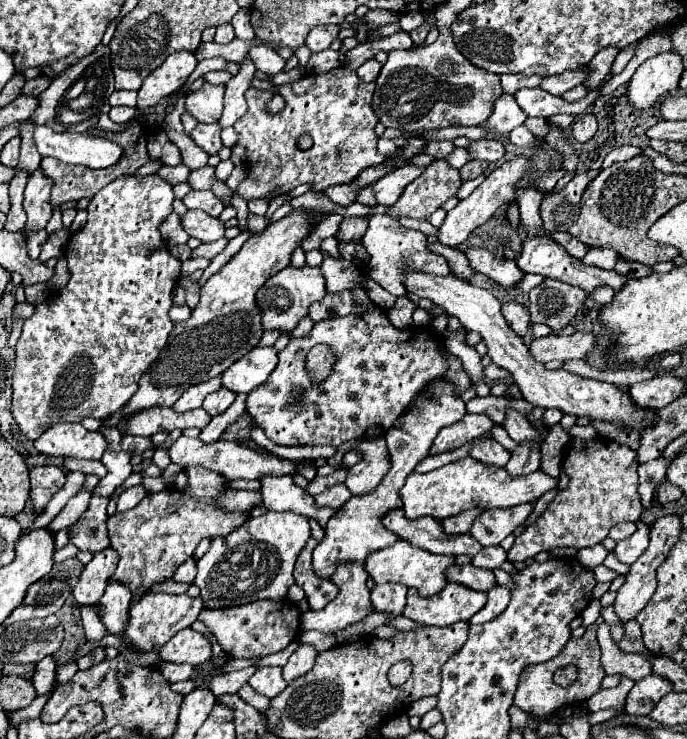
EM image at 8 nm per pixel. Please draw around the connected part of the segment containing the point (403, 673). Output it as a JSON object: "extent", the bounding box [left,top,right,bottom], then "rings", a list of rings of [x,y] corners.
{"extent":[389,663,411,685],"rings":[[[395,663],[391,669],[389,669],[389,681],[391,685],[403,685],[411,675],[411,663]]]}

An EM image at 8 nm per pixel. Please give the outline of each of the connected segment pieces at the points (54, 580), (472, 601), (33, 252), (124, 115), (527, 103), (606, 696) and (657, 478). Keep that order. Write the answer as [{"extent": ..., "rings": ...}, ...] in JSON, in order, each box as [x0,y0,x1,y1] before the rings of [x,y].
[{"extent":[3,557,83,627],"rings":[[[75,557],[61,565],[53,565],[49,575],[29,587],[23,603],[3,621],[3,627],[15,621],[27,621],[33,617],[47,617],[57,613],[65,599],[71,595],[81,569],[83,565],[79,565]]]},{"extent":[403,583,487,627],"rings":[[[447,583],[445,589],[433,597],[419,597],[415,589],[407,593],[403,615],[423,625],[447,627],[457,621],[469,621],[487,603],[487,593],[467,589],[465,585]]]},{"extent":[27,231,47,259],"rings":[[[37,231],[35,235],[31,235],[29,239],[27,239],[27,249],[29,249],[29,257],[33,257],[33,259],[37,259],[39,257],[39,253],[41,253],[41,247],[43,247],[43,243],[47,241],[47,231]]]},{"extent":[109,105,137,123],"rings":[[[121,105],[121,107],[111,107],[109,117],[111,117],[111,121],[115,121],[115,123],[125,123],[125,121],[129,121],[135,113],[137,113],[137,107],[125,107],[125,105]]]},{"extent":[515,87,600,119],"rings":[[[537,87],[537,89],[519,89],[515,93],[515,99],[517,99],[519,107],[529,117],[543,117],[543,119],[549,119],[553,115],[561,115],[561,113],[579,117],[600,96],[600,88],[596,88],[589,92],[584,99],[569,103],[565,99],[561,99],[561,97],[555,97],[551,93],[545,93],[541,87]]]},{"extent":[587,676,634,715],"rings":[[[623,676],[620,684],[612,689],[602,689],[587,700],[587,710],[596,712],[603,709],[613,708],[618,715],[625,713],[624,704],[629,691],[634,686],[634,681]]]},{"extent":[637,459,669,509],"rings":[[[655,459],[651,463],[643,463],[643,467],[637,469],[639,471],[639,495],[641,495],[641,503],[645,509],[651,505],[655,489],[665,477],[667,465],[669,465],[667,459]]]}]

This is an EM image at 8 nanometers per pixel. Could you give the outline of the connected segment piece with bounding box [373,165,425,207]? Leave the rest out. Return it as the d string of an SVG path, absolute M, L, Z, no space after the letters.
M405 165L389 175L385 175L383 179L379 179L377 183L373 183L373 195L377 197L377 205L393 205L401 191L423 173L425 167L415 167L415 165Z

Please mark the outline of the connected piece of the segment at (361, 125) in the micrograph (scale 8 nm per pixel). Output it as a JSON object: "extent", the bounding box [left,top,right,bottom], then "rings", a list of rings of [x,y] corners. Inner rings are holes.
{"extent":[233,67,387,201],"rings":[[[339,67],[329,73],[305,75],[303,79],[299,79],[291,85],[277,87],[277,93],[285,99],[285,107],[279,113],[269,113],[267,103],[273,99],[275,93],[259,91],[253,87],[247,89],[245,99],[247,99],[249,109],[233,125],[233,129],[239,135],[239,145],[243,145],[247,149],[247,167],[249,167],[249,175],[237,187],[237,193],[241,197],[245,197],[247,201],[265,199],[265,197],[269,197],[271,189],[277,189],[277,195],[279,195],[279,193],[291,191],[293,187],[297,187],[301,183],[311,183],[313,191],[321,191],[335,183],[349,183],[363,169],[383,163],[387,157],[377,153],[377,135],[373,131],[379,121],[371,109],[373,91],[375,91],[375,83],[365,83],[357,77],[355,71]],[[301,135],[309,135],[313,139],[311,149],[305,149],[305,151],[299,149],[297,141]]]}

